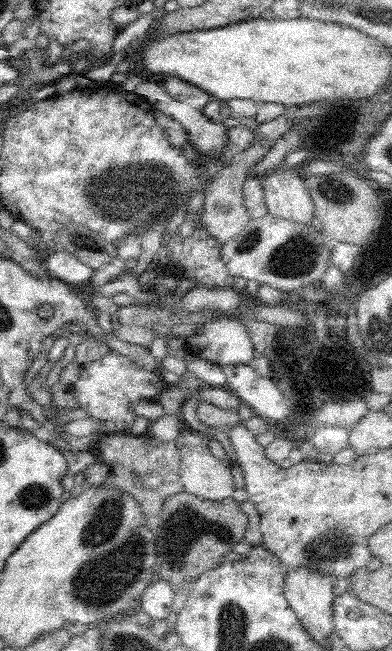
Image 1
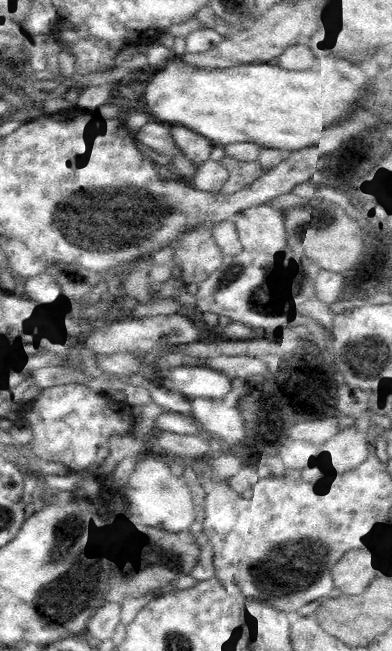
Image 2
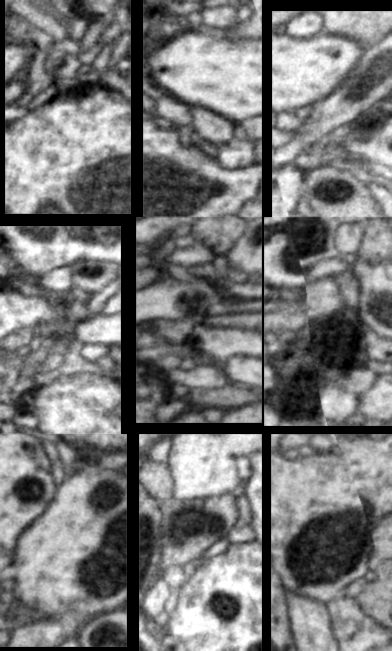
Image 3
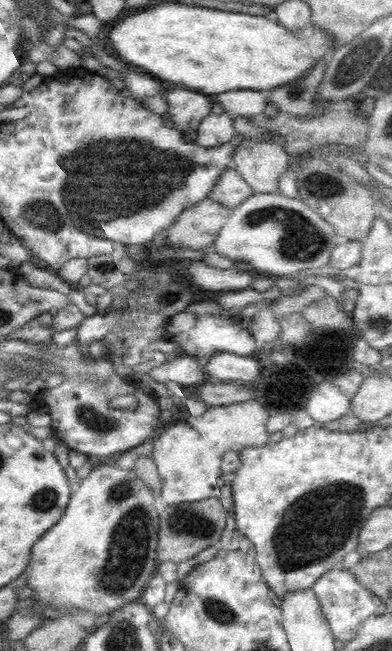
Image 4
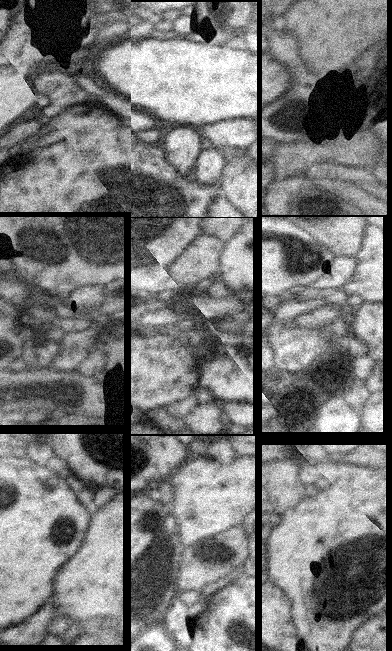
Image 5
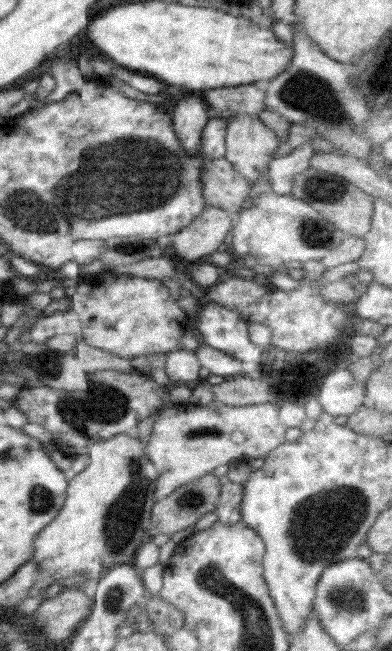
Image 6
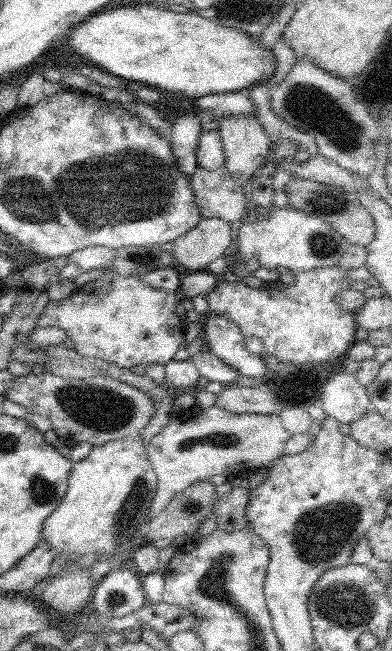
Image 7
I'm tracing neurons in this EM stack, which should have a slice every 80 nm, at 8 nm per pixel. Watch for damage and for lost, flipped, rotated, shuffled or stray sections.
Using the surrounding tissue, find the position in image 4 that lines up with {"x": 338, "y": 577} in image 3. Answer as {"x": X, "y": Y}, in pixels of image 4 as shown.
{"x": 326, "y": 555}

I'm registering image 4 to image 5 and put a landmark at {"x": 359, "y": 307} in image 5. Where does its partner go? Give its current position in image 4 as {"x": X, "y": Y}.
{"x": 363, "y": 291}

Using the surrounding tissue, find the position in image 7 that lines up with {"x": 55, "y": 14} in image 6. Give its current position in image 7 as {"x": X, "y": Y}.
{"x": 55, "y": 5}

